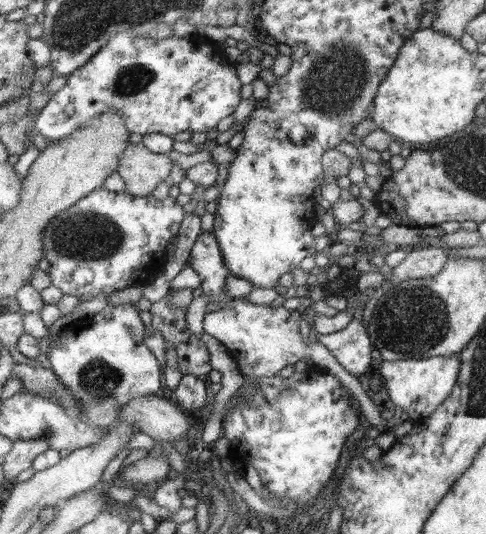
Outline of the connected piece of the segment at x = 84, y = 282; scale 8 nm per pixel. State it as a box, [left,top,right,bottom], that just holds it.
[42,188,185,302]

